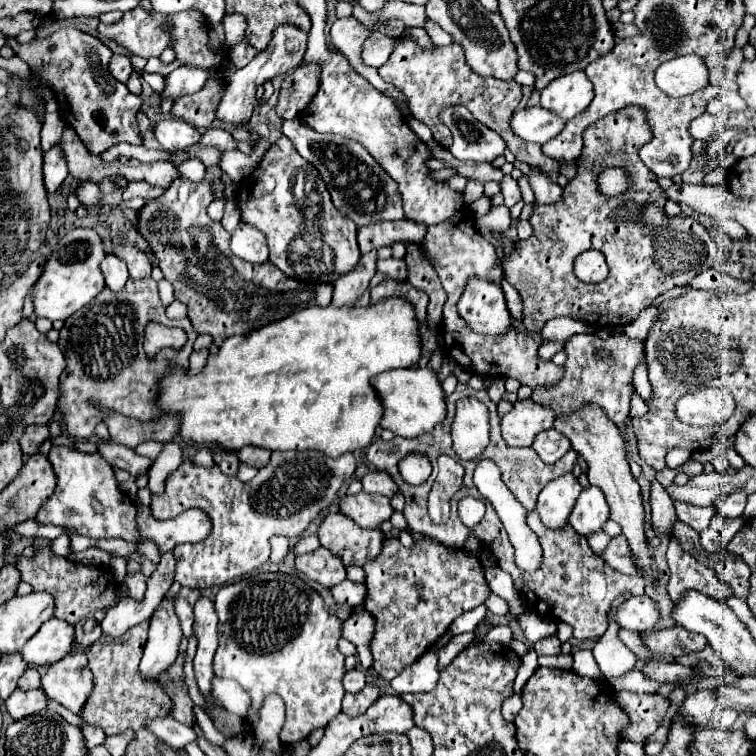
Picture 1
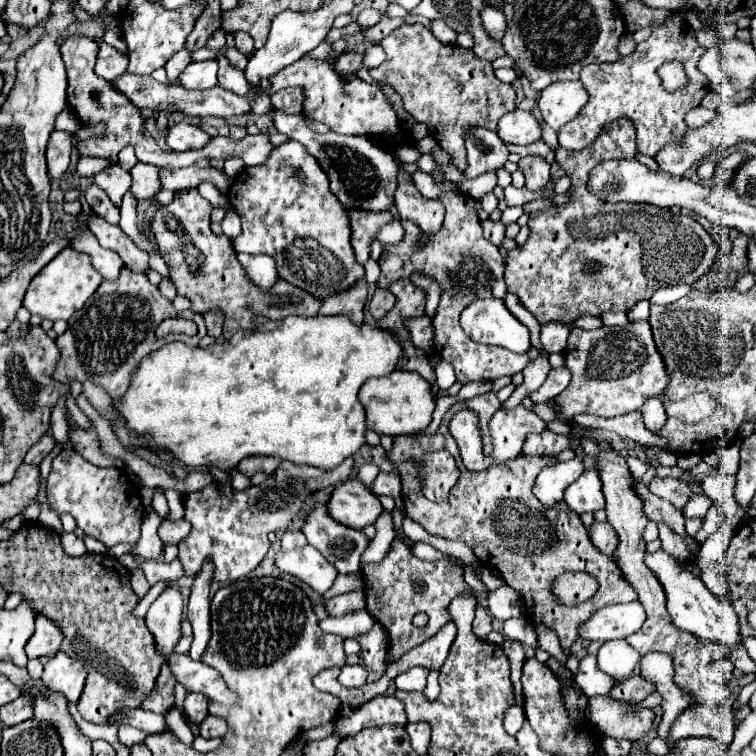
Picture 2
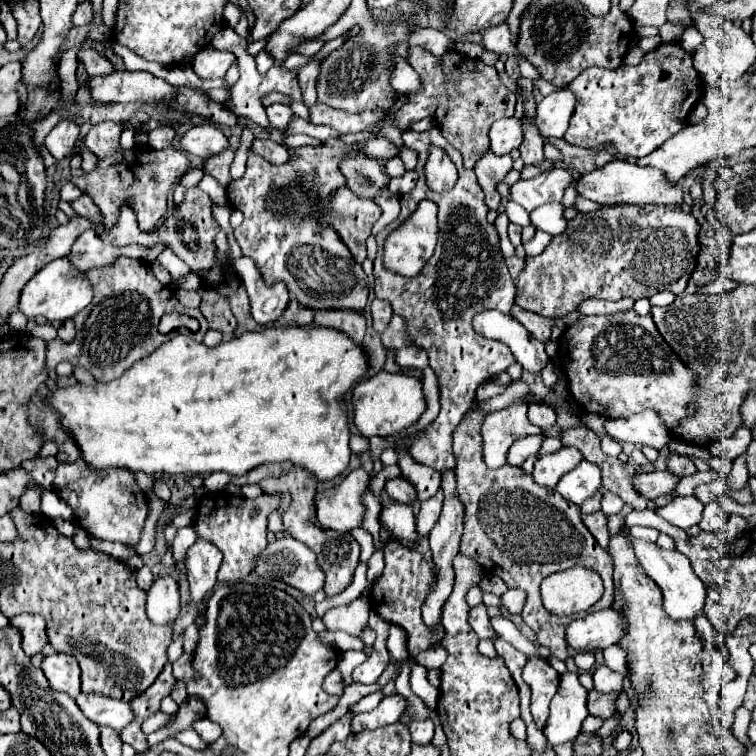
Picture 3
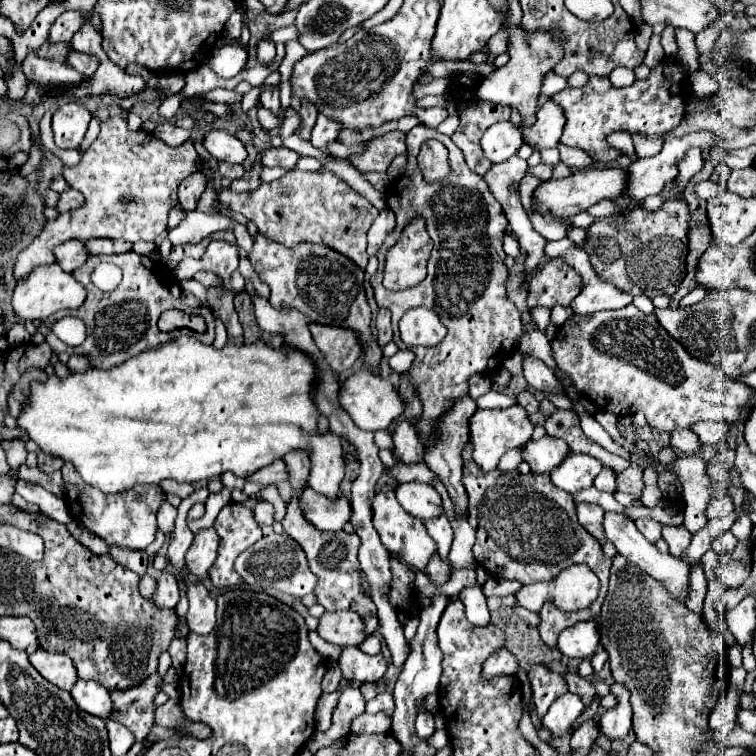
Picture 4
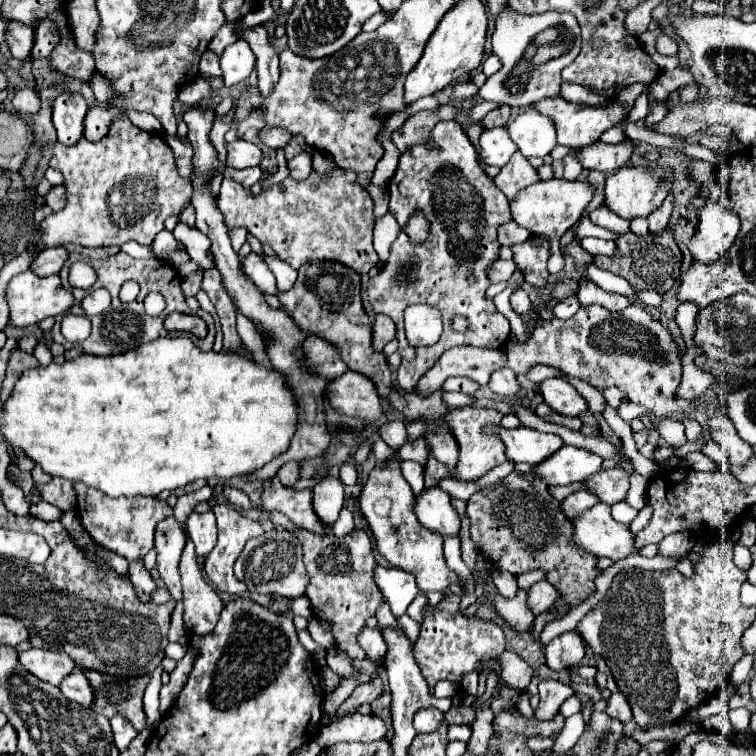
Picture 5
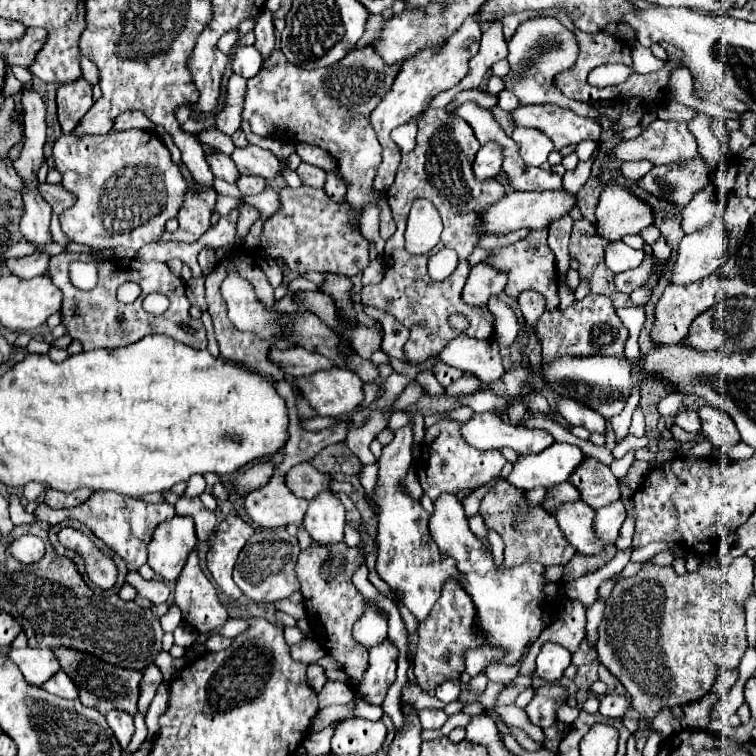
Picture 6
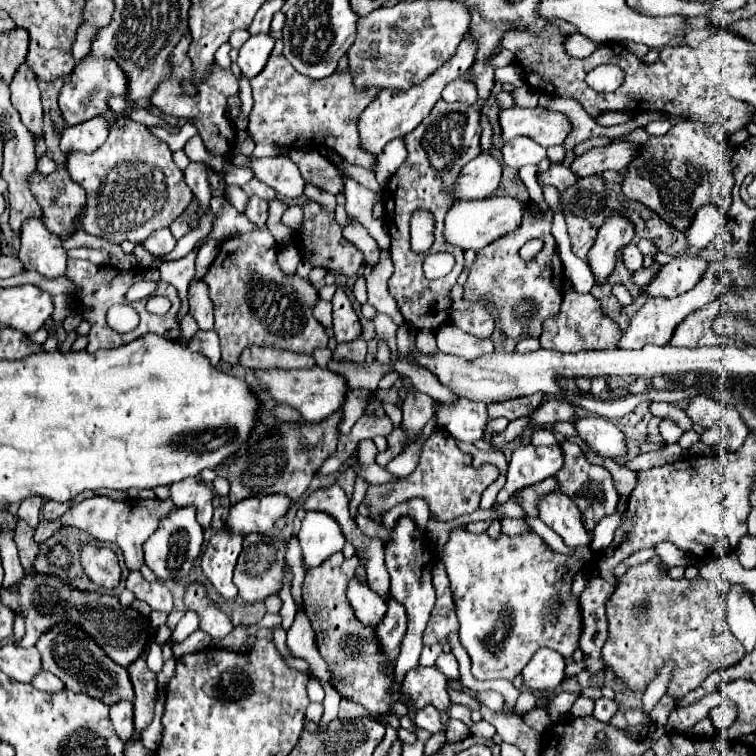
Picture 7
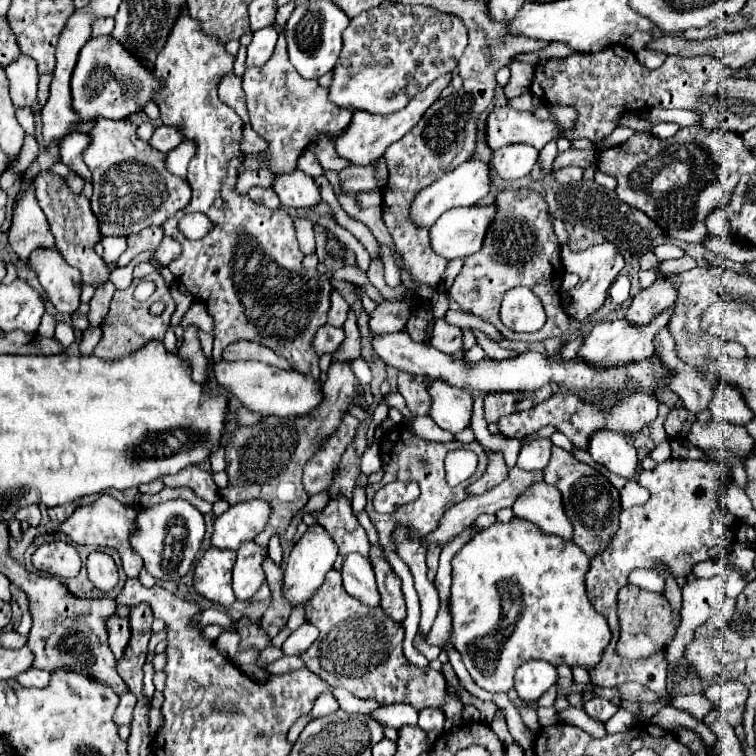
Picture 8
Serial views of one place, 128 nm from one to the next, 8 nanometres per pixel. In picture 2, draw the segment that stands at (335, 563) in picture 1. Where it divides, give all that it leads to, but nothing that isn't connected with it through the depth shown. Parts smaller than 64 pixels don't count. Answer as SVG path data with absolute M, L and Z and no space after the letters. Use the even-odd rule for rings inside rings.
M310 544L294 550L278 550L276 566L282 572L298 576L320 594L330 590L338 576L336 568L332 568L332 564Z

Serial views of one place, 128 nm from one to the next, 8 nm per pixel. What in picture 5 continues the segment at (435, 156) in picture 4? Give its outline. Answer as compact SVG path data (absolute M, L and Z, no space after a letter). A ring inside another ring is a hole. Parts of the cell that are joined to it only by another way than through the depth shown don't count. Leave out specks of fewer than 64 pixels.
M444 104L438 106L436 110L424 110L418 114L412 114L406 118L404 126L398 128L394 132L394 146L400 148L400 154L408 150L408 146L416 146L417 144L427 144L430 139L430 133L438 120L454 120L458 114L458 108Z

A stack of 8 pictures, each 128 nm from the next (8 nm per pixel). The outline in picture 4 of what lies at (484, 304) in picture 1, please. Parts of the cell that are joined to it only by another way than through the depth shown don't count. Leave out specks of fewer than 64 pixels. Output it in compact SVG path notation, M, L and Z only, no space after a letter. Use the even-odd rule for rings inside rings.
M522 354L524 360L522 360L522 374L526 378L526 382L536 388L538 392L542 390L548 390L548 392L560 392L558 388L558 382L554 378L554 374L548 370L548 366L540 360L540 358L534 358L530 354Z

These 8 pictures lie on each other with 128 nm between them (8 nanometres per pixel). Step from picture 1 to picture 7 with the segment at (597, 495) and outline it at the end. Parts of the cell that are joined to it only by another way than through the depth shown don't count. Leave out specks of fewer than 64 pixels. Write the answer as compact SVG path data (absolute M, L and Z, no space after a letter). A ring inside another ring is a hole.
M662 420L660 422L660 436L664 438L666 444L678 442L678 438L682 436L682 428L678 428L672 420ZM560 444L544 446L544 448L532 448L532 446L520 446L514 450L506 484L498 492L498 504L504 504L512 492L524 490L536 482L542 482L550 476L556 476L556 472L564 466L564 456Z

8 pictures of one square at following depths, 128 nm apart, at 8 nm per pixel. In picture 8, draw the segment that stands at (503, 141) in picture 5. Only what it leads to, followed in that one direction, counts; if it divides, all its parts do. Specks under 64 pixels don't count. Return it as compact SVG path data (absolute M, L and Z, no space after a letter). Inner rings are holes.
M468 160L464 164L460 164L458 168L454 168L452 172L446 172L440 180L432 182L428 188L420 190L416 200L412 202L412 220L420 226L432 226L440 214L444 214L446 210L454 208L454 206L474 206L478 204L482 198L488 196L490 192L490 184L492 184L492 176L490 176L490 164L482 162L482 160Z

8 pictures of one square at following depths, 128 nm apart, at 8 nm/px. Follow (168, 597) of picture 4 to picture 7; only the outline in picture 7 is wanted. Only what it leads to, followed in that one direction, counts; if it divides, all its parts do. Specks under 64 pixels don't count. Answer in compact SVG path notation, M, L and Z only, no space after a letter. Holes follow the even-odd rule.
M192 506L188 508L176 508L170 516L166 516L158 530L144 542L144 560L146 566L158 576L160 582L166 580L176 580L188 576L190 568L194 566L194 560L200 554L204 542L204 530L196 522L196 510Z

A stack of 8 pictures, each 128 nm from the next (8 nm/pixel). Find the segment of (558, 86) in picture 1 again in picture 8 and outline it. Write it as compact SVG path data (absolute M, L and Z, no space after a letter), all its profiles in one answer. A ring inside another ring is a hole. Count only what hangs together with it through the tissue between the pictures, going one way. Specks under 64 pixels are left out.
M508 144L504 148L494 150L490 158L490 166L496 170L500 178L516 180L526 176L538 158L538 150L530 144Z

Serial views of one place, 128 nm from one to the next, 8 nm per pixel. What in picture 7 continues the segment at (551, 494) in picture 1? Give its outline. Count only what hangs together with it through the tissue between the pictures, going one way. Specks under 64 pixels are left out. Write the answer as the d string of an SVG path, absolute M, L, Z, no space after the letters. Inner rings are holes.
M460 398L454 406L442 404L438 412L438 426L446 428L456 440L470 444L484 440L488 422L490 416L484 402L470 402ZM538 426L538 428L532 428L532 446L546 446L546 444L556 444L558 440L556 440L556 436L554 436L554 432L550 430L550 428L542 428L542 426Z

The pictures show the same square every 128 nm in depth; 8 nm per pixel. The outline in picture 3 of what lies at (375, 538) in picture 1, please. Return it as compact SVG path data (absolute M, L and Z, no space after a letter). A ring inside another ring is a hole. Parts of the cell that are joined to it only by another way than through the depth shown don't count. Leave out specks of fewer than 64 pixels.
M294 466L286 476L280 476L280 478L266 478L266 480L262 480L262 482L260 482L260 488L262 488L264 492L268 492L268 490L288 490L288 492L292 494L292 506L290 506L290 510L282 516L282 520L284 520L284 528L288 530L288 534L290 534L292 538L304 542L310 550L314 550L314 552L318 554L318 564L320 564L320 568L324 568L324 572L326 572L326 586L324 586L324 592L326 592L328 596L334 596L334 594L342 592L342 590L352 582L354 570L356 570L358 560L360 560L360 546L358 546L358 542L354 540L354 536L352 536L350 532L342 532L342 540L332 540L334 534L338 534L338 532L334 532L334 530L324 530L324 528L318 526L318 520L316 520L316 504L314 504L316 478L314 478L310 472L306 472L304 468Z

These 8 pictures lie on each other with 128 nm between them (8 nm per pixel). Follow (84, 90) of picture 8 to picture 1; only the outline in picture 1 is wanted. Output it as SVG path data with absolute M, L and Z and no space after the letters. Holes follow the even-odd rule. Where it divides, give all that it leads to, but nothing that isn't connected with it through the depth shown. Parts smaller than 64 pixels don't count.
M54 146L50 148L46 154L44 154L44 186L46 186L46 192L48 194L54 194L60 184L66 180L68 176L68 170L66 170L66 160L64 160L64 154L60 152L60 146Z

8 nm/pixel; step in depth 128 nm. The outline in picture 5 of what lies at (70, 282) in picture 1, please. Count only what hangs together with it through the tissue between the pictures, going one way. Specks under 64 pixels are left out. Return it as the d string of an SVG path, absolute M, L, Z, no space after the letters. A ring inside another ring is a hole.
M26 270L26 272L22 272L10 280L6 298L8 298L8 306L10 306L10 320L16 326L30 326L30 324L36 324L48 316L66 314L68 308L74 306L74 296L70 290L66 290L62 286L58 274L40 278L32 270ZM101 288L101 296L90 294L82 300L81 304L87 316L100 315L110 307L111 296L106 289Z

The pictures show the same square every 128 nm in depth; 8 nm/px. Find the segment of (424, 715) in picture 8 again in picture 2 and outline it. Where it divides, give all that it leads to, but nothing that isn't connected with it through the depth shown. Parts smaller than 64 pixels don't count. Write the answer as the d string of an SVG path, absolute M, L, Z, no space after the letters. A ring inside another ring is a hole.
M428 722L406 724L406 732L410 734L412 748L416 750L416 754L426 754L428 744L430 744L430 724Z

